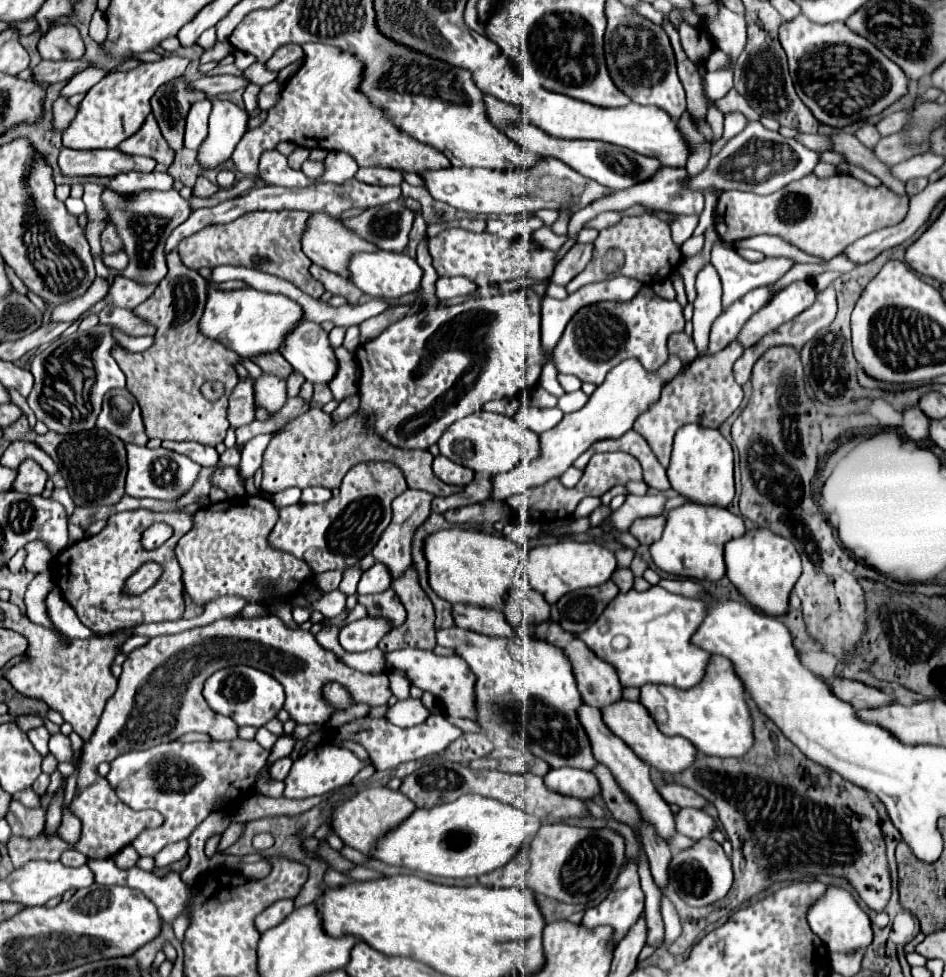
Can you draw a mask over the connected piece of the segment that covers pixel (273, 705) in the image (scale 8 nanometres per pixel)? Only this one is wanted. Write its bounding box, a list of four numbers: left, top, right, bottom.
[203,666,285,728]

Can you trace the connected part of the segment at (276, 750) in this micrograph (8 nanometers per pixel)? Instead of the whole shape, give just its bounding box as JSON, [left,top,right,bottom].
[266,734,297,767]

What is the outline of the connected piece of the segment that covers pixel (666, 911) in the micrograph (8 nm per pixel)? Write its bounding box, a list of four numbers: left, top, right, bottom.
[661,894,681,946]

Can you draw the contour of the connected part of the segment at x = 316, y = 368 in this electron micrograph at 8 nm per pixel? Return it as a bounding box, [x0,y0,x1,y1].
[281,320,339,384]

